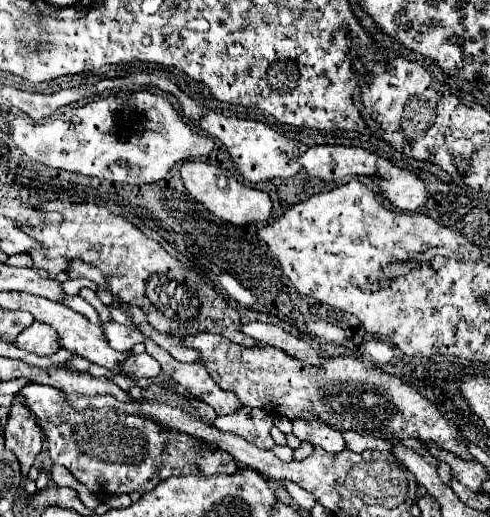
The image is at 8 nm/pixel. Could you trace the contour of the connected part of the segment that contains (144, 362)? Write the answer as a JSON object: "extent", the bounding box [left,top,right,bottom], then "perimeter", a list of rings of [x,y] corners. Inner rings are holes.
{"extent":[127,354,161,378],"perimeter":[[[133,354],[133,360],[127,362],[127,370],[133,378],[155,378],[161,372],[161,366],[149,354]]]}

